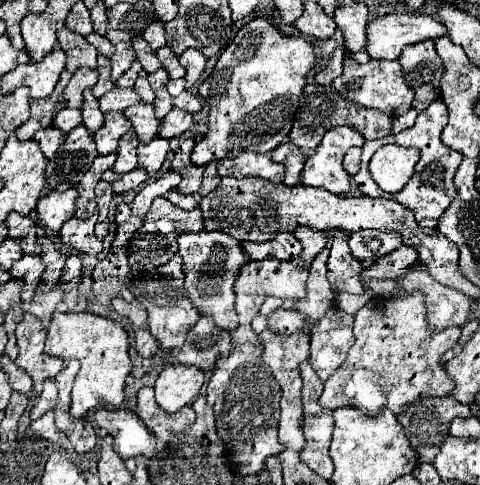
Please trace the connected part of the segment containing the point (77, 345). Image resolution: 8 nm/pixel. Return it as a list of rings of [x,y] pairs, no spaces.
[[[53,313],[45,353],[61,359],[77,359],[81,363],[71,391],[71,417],[83,417],[87,411],[111,405],[119,407],[125,399],[125,377],[131,371],[129,339],[121,325],[93,313]]]

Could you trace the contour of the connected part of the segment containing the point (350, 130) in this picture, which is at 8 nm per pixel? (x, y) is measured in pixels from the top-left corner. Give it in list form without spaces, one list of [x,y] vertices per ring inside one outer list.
[[[345,125],[329,129],[315,153],[305,161],[303,185],[323,187],[335,195],[345,195],[349,191],[351,179],[345,173],[341,161],[351,147],[361,147],[363,143],[365,139],[355,127]]]

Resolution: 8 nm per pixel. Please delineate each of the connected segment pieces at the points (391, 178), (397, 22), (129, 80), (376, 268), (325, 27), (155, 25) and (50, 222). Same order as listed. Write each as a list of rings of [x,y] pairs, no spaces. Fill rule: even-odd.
[[[385,145],[369,163],[372,178],[388,193],[399,192],[413,175],[413,167],[419,161],[419,151],[411,147]]]
[[[383,15],[367,25],[367,53],[373,59],[399,59],[401,49],[425,39],[437,39],[447,29],[429,15]]]
[[[133,61],[133,65],[117,79],[117,87],[133,87],[139,71],[141,71],[141,65],[137,61]]]
[[[401,245],[395,253],[377,259],[369,269],[361,273],[365,279],[401,279],[417,263],[417,251],[413,247]]]
[[[307,1],[305,3],[305,11],[303,15],[293,23],[303,35],[315,37],[315,39],[329,39],[333,37],[337,25],[331,17],[327,17],[323,13],[323,9],[319,9],[319,3],[315,1]]]
[[[153,21],[153,23],[143,31],[143,35],[141,35],[141,37],[151,45],[151,49],[153,49],[153,51],[157,51],[159,47],[163,47],[163,45],[165,45],[163,23],[161,23],[161,21]]]
[[[67,189],[63,193],[51,191],[47,197],[39,199],[35,223],[41,227],[47,227],[51,231],[59,231],[61,225],[73,217],[75,201],[77,201],[75,189]]]

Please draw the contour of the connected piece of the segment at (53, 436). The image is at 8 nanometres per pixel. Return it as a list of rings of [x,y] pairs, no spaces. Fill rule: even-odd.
[[[47,411],[41,419],[37,419],[37,421],[31,423],[31,429],[33,429],[35,435],[39,435],[39,437],[43,437],[43,439],[55,443],[55,445],[59,445],[59,449],[71,453],[71,451],[73,451],[73,445],[71,445],[71,441],[55,427],[55,419],[53,419],[53,417],[55,417],[55,413],[53,413],[53,411]]]

